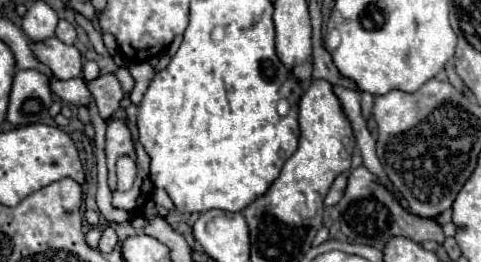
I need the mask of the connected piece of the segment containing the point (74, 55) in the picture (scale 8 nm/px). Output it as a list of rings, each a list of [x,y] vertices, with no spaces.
[[[49,37],[45,41],[31,41],[31,51],[37,57],[37,61],[41,61],[43,65],[47,65],[53,73],[55,79],[59,81],[67,81],[73,77],[81,75],[81,53],[77,51],[75,45],[65,45],[63,41],[59,41],[57,37]]]

